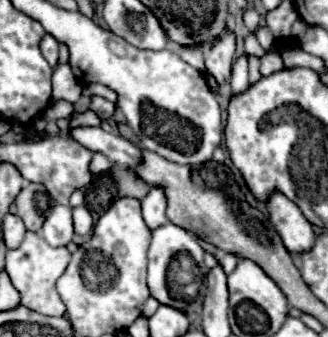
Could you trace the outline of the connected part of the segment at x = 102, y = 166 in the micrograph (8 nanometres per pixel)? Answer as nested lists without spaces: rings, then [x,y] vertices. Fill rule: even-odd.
[[[94,153],[90,170],[93,174],[98,175],[104,172],[110,172],[114,168],[121,168],[119,165],[112,163],[106,156],[101,153]]]

